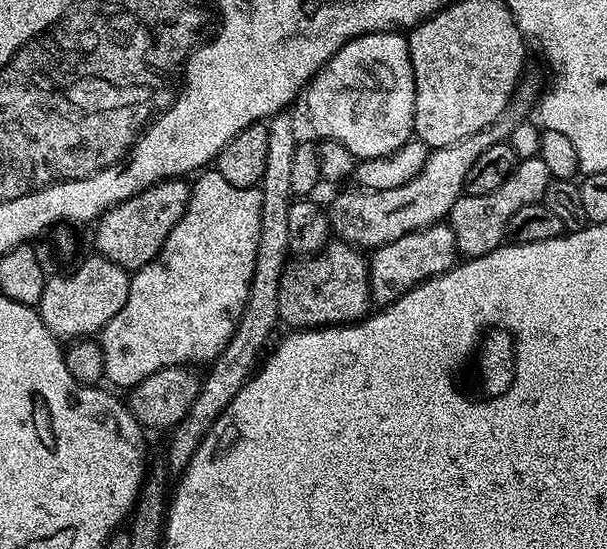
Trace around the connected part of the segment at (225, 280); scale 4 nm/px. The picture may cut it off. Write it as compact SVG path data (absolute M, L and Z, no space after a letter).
M202 171L193 178L188 207L184 211L180 223L176 223L176 227L172 227L168 239L164 239L164 247L160 247L158 254L144 267L133 270L128 287L128 299L124 299L124 307L120 307L120 311L116 311L116 315L112 315L112 319L102 328L100 344L104 351L104 371L106 372L105 380L107 382L111 381L114 385L133 387L139 385L144 379L148 379L148 375L152 375L169 365L199 367L198 365L203 364L202 366L205 366L220 356L236 331L238 320L244 311L244 303L248 299L250 280L254 274L254 264L256 263L256 243L260 243L261 206L261 188L241 189L240 187L232 187L232 183L228 183L228 179L224 179L224 175L220 175L217 171Z

